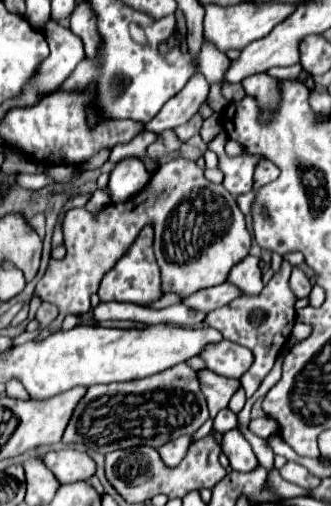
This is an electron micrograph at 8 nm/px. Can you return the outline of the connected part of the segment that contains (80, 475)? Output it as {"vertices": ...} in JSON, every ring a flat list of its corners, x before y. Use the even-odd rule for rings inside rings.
{"vertices":[[57,449,49,451,43,457,45,465,53,469,59,483,73,483,73,481,87,481,95,475,95,461,79,449]]}

